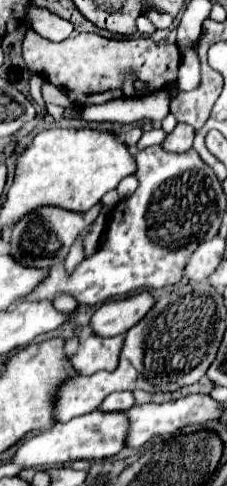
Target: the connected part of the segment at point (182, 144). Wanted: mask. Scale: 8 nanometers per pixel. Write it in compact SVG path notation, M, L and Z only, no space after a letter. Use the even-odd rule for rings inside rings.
M178 124L164 140L164 146L166 150L170 152L186 152L192 148L192 140L194 140L194 128L188 126L188 124Z

